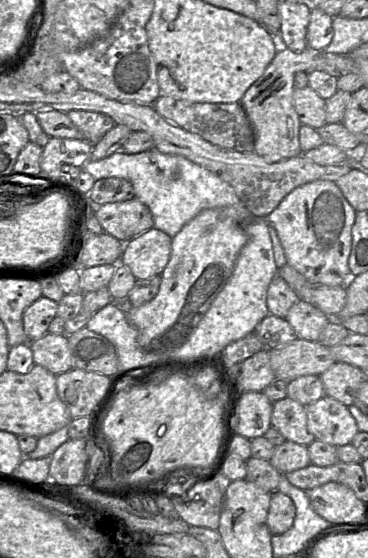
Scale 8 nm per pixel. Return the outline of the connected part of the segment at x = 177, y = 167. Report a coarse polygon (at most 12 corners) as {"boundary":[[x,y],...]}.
{"boundary":[[156,148],[82,170],[128,180],[171,238],[201,211],[241,203],[218,175]]}

